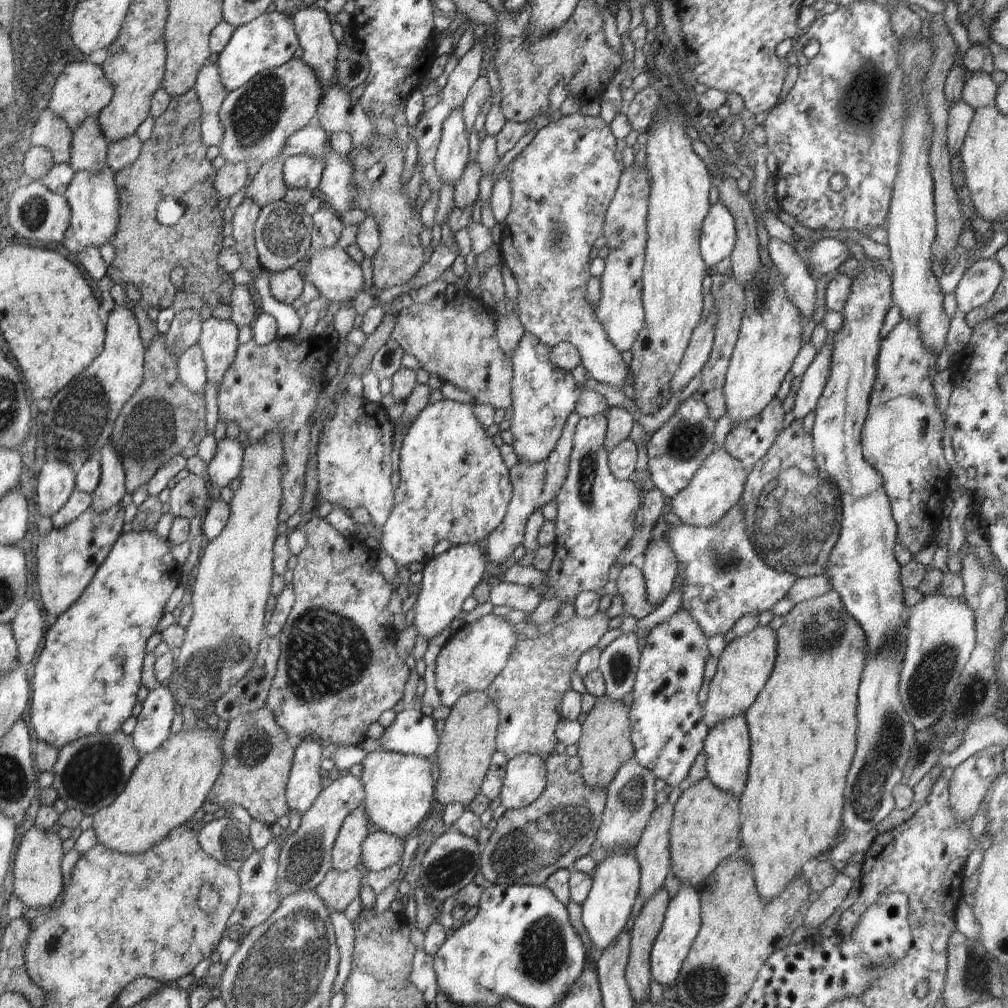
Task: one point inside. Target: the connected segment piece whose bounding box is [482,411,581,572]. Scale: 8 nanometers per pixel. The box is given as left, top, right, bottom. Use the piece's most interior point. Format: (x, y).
(534, 485)

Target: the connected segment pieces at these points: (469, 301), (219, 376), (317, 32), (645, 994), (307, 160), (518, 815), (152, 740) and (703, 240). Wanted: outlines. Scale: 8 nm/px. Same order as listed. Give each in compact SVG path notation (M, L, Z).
M458 289L452 295L440 293L427 303L415 302L408 308L403 308L396 317L391 339L402 347L405 354L412 354L419 360L420 369L440 377L444 383L449 382L468 392L473 398L472 405L490 405L498 410L508 408L512 404L513 364L500 348L496 336L495 314L487 308L485 301L472 294L470 289Z
M210 317L202 323L199 342L206 365L207 380L220 384L238 348L239 328L230 320Z
M310 5L294 16L295 33L302 47L301 59L314 69L321 82L321 96L336 76L338 42L331 31L331 22L324 9Z
M662 887L642 906L634 920L625 977L634 1002L650 999L651 950L671 897Z
M307 154L283 158L283 177L287 188L318 190L325 162Z
M554 752L545 758L546 786L542 794L528 806L506 809L496 821L496 828L481 851L481 870L486 882L492 885L544 885L547 878L558 869L572 871L574 863L591 852L607 801L607 789L589 787L579 771L568 771L566 753Z
M156 684L149 690L132 734L140 756L153 753L169 737L175 703L168 687Z
M720 203L713 204L700 229L699 249L709 271L732 254L737 232L734 217Z

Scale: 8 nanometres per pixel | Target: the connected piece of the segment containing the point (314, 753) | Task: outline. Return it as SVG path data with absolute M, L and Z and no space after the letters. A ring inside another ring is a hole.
M306 737L300 739L299 742L294 742L295 755L289 774L289 779L286 785L285 797L287 805L291 810L300 812L301 816L312 806L316 797L323 789L322 780L320 779L320 765L323 761L323 746L321 742L314 737Z

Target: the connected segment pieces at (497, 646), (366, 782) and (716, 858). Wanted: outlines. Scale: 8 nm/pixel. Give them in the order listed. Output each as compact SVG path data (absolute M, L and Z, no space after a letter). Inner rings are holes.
M489 613L471 623L464 623L440 650L435 664L435 683L441 704L454 706L462 694L486 691L506 666L514 645L518 642L512 626L504 617Z
M372 751L361 760L361 781L365 806L375 830L396 835L404 841L415 834L429 816L435 803L435 760L418 755Z
M708 777L684 787L682 795L673 805L673 819L669 830L671 870L682 885L698 886L722 861L741 854L739 816L739 800L714 786Z

